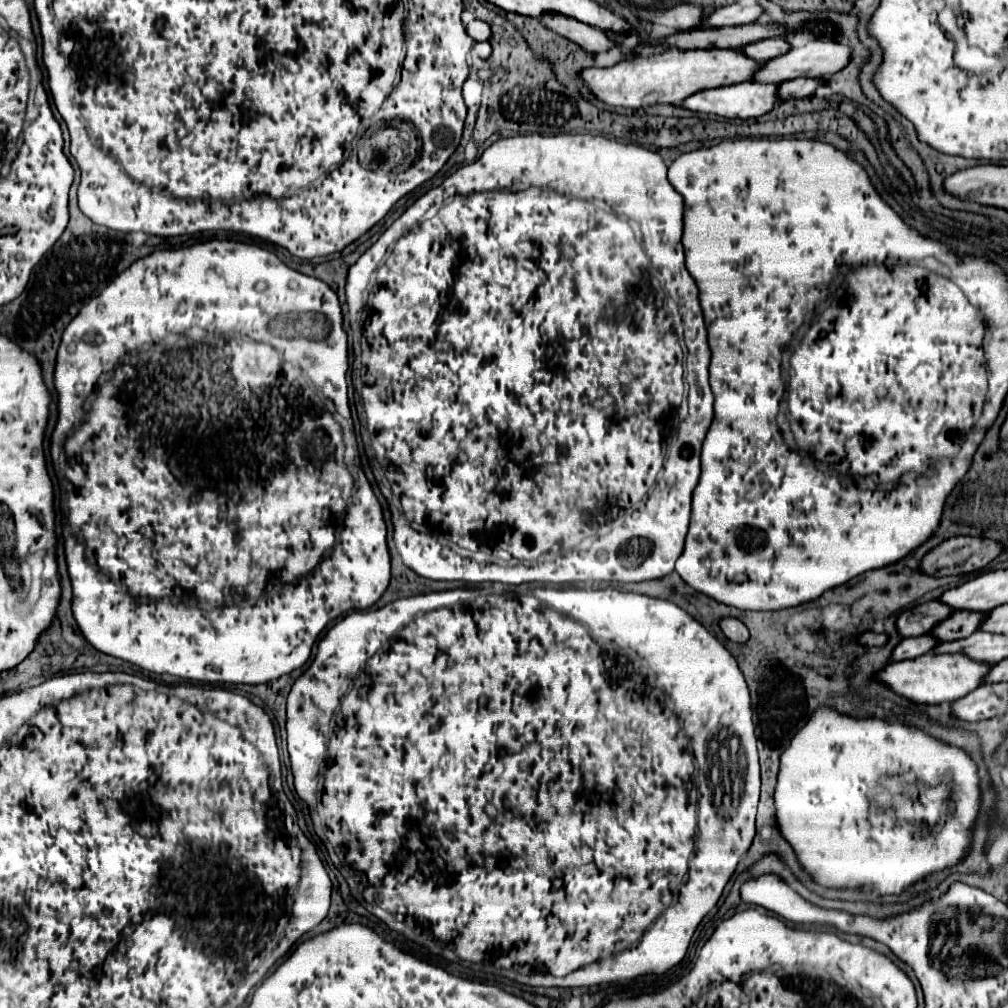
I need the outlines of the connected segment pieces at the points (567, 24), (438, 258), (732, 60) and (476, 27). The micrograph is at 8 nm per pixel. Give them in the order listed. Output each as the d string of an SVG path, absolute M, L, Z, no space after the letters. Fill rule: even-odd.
M549 12L547 16L541 16L539 22L551 28L553 32L559 32L567 40L573 40L587 52L605 52L615 46L609 38L605 38L605 34L599 28L577 20L569 20L569 16L555 16L555 12Z
M531 134L531 136L513 136L513 138L501 138L501 140L497 140L497 142L495 142L495 144L491 144L491 146L489 146L489 148L487 148L487 150L485 150L485 151L484 151L484 152L483 152L483 154L481 154L481 156L480 156L480 157L479 157L479 158L478 158L478 159L477 159L477 160L475 160L475 162L471 162L471 164L465 164L465 166L461 166L461 168L459 168L459 170L457 170L457 172L455 172L455 174L451 174L451 176L449 176L449 178L447 178L447 180L445 180L445 182L443 182L443 184L441 184L441 186L439 186L439 188L433 188L433 190L429 190L429 192L427 192L427 194L425 194L425 196L423 196L423 198L421 198L421 200L419 200L419 202L417 202L417 204L415 204L415 206L413 206L413 208L411 208L411 210L409 210L409 212L407 212L407 216L405 216L405 222L407 222L407 226L409 226L409 230L407 230L407 232L403 232L403 230L401 230L401 228L405 228L405 226L403 226L403 224L401 224L401 226L395 226L395 228L393 228L393 226L391 226L391 228L389 228L389 230L387 230L387 232L385 232L385 234L383 234L383 236L381 236L381 238L379 238L379 240L377 240L377 242L375 242L375 244L373 244L373 246L371 246L371 248L369 248L369 250L367 250L367 252L365 252L365 254L363 254L363 256L361 256L361 258L359 258L359 260L357 260L357 262L355 262L355 266L351 266L351 268L349 268L349 276L347 276L347 304L349 304L349 312L363 312L363 314L359 314L359 320L357 320L357 324L359 324L359 330L361 330L361 332L363 332L363 336L365 336L365 340L367 340L367 344L369 344L369 354L371 354L371 356L369 356L369 358L365 358L365 360L363 360L363 362L365 362L365 368L367 368L367 376L365 376L365 378L367 378L367 380L365 380L365 386L363 386L363 394L361 394L361 398L363 398L363 404L365 404L365 412L367 412L367 426L369 426L369 434L371 434L371 444L373 444L373 448L375 448L375 452L377 452L377 458L379 458L379 462L381 462L381 464L383 464L383 470L385 470L385 476L387 476L387 480L389 480L389 484L391 484L391 490L393 490L393 494L395 494L395 496L397 496L397 498L399 498L399 502L401 502L401 506L395 506L395 504L393 504L393 506L391 506L391 512L393 512L393 528L395 528L395 534L393 534L393 540L395 540L395 546L397 546L397 550L399 550L399 554L401 554L401 560L403 560L403 564L405 564L405 566L409 566L409 568L411 568L411 570L413 570L413 572L417 572L417 574L419 574L419 576L423 576L423 578L431 578L431 580L461 580L461 582L473 582L473 584L479 584L479 582L505 582L505 584L523 584L523 582L547 582L547 584L563 584L563 582L587 582L587 580L593 580L593 582L643 582L643 580L653 580L653 578L661 578L661 576L665 576L665 574L669 574L669 572L671 572L671 570L673 570L673 566L675 566L675 562L677 562L677 558L679 558L679 554L681 554L681 552L683 552L683 544L685 544L685 534L687 534L687 526L689 526L689 516L691 516L691 494L693 494L693 488L695 488L695 486L697 486L697 482L699 482L699 474L701 474L701 468L699 468L699 452L701 452L701 442L703 442L703 438L705 438L705 434L707 434L707 430L709 430L709 426L711 426L711 422L713 422L713 394L711 394L711 388L709 388L709 374L707 374L707 366L709 366L709 360L711 360L711 350L709 350L709 344L707 344L707 330L705 330L705 324L703 324L703 314L701 314L701 306L699 306L699 290L697 290L697 284L695 284L695 280L693 280L693 278L691 278L691 274L689 274L689 272L687 272L687 268L685 268L685 256L683 256L683 246L681 246L681 232L683 232L683 208L685 208L685 204L683 204L683 196L681 196L681 194L679 194L679 192L677 192L677 190L675 190L675 188L673 188L673 186L671 186L671 184L669 184L669 180L667 180L667 166L665 166L665 162L663 162L663 160L661 160L661 156L659 156L659 154L657 154L657 152L651 152L651 150L647 150L647 148L643 148L643 146L639 146L639 144L621 144L621 142L615 142L615 140L609 140L609 138L603 138L603 136L593 136L593 134L557 134L557 136L539 136L539 134ZM669 306L679 306L679 314L681 314L681 320L683 320L683 332L685 332L685 344L687 344L687 350L689 350L689 354L687 354L687 384L689 384L689 396L687 396L687 402L689 402L689 416L687 416L687 418L685 418L685 420L683 420L683 424L681 424L681 426L679 426L679 430L677 430L677 424L679 424L679 418L677 418L677 410L679 410L679 404L681 404L681 398L683 398L683 352L681 352L681 346L679 346L679 336L677 336L677 332L675 332L675 326L673 326L673 324L675 324L675 318L673 318L673 316L671 316L671 310L669 310ZM675 434L677 434L677 442L675 442L675 444L673 444L673 446L671 446L671 448L669 448L669 442L671 442L671 440L673 440L673 438L675 438ZM653 462L655 462L655 468L647 468L647 472L643 472L643 468L639 468L639 466L643 466L643 464L653 464ZM631 504L639 504L639 528L635 528L635 536L631 536Z
M667 48L661 54L643 58L635 56L635 60L619 60L611 68L587 68L583 76L583 84L589 88L589 92L617 108L645 108L655 104L679 104L683 98L707 90L707 88L719 88L729 84L739 84L751 80L753 72L757 70L759 62L747 58L743 52L737 50L679 50L679 48Z
M473 20L473 22L469 22L467 26L465 26L465 30L467 30L467 34L473 38L473 40L489 40L489 36L491 36L491 30L489 30L489 24L487 22L483 22L483 20Z

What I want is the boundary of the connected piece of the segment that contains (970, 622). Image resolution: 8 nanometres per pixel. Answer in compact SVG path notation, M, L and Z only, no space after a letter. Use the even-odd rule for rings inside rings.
M957 610L951 612L951 616L947 616L947 620L941 620L933 630L931 636L939 636L939 642L951 642L951 640L961 640L971 636L985 614L981 612L965 612L965 610Z

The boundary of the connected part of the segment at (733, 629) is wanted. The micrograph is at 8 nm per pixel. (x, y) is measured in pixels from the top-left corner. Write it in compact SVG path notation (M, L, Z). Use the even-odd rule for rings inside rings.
M737 618L719 620L719 628L731 642L747 642L747 638L749 638L749 632L747 632L745 624Z

